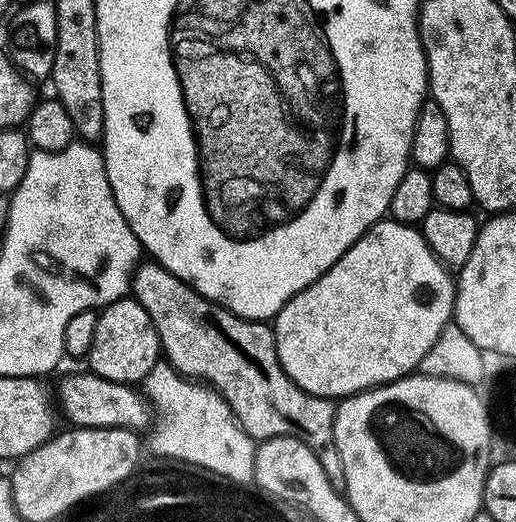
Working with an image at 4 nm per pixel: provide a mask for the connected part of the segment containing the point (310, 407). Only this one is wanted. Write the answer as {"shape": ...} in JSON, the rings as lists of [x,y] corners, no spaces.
{"shape":[[[144,260],[137,265],[132,274],[130,294],[138,304],[142,304],[142,308],[146,308],[160,337],[160,349],[168,365],[173,366],[184,377],[211,386],[220,393],[226,404],[230,404],[240,426],[253,440],[278,436],[302,439],[308,447],[316,451],[326,476],[330,476],[330,484],[334,484],[336,490],[343,491],[342,456],[338,456],[338,448],[334,440],[337,403],[331,398],[319,398],[317,394],[306,392],[301,386],[294,384],[294,380],[290,380],[290,376],[278,360],[276,332],[268,322],[239,318],[225,306],[219,306],[216,302],[203,298],[197,290],[186,285],[178,276],[171,274],[155,260]]]}

